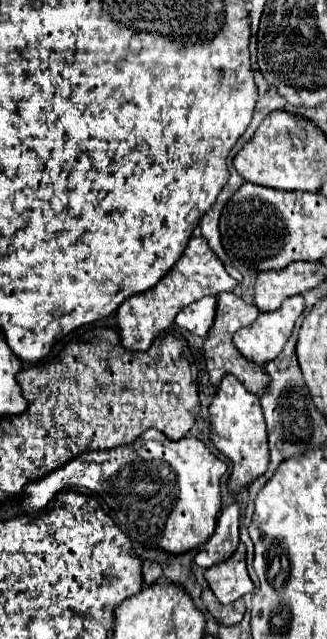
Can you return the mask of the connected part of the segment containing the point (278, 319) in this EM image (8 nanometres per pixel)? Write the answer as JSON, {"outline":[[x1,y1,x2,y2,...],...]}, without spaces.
{"outline":[[302,296,286,298,274,312,262,312,250,326,234,334,234,344,244,358,264,366,274,360,288,342,296,320,302,316,306,302]]}

